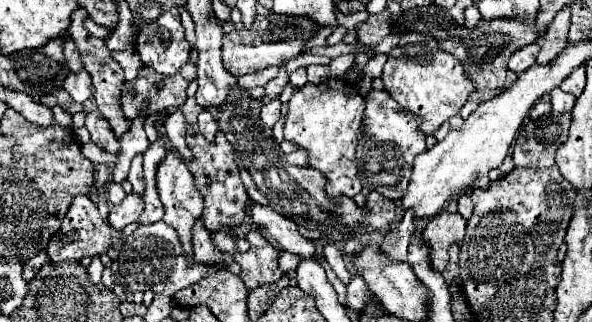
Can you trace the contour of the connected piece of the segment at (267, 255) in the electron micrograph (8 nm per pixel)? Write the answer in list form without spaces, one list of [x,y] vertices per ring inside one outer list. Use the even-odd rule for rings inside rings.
[[[251,231],[247,235],[251,247],[247,253],[237,255],[237,263],[241,265],[241,279],[247,289],[255,289],[263,283],[277,281],[283,271],[277,269],[279,251],[267,243],[267,239],[259,231]]]

